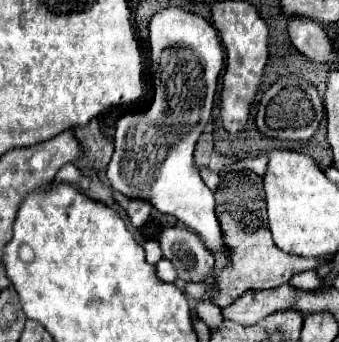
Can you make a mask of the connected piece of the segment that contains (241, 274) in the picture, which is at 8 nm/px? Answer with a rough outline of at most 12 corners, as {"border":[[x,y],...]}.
{"border":[[224,172],[216,218],[232,256],[208,298],[226,308],[318,260],[290,256],[268,230],[264,184]]}

